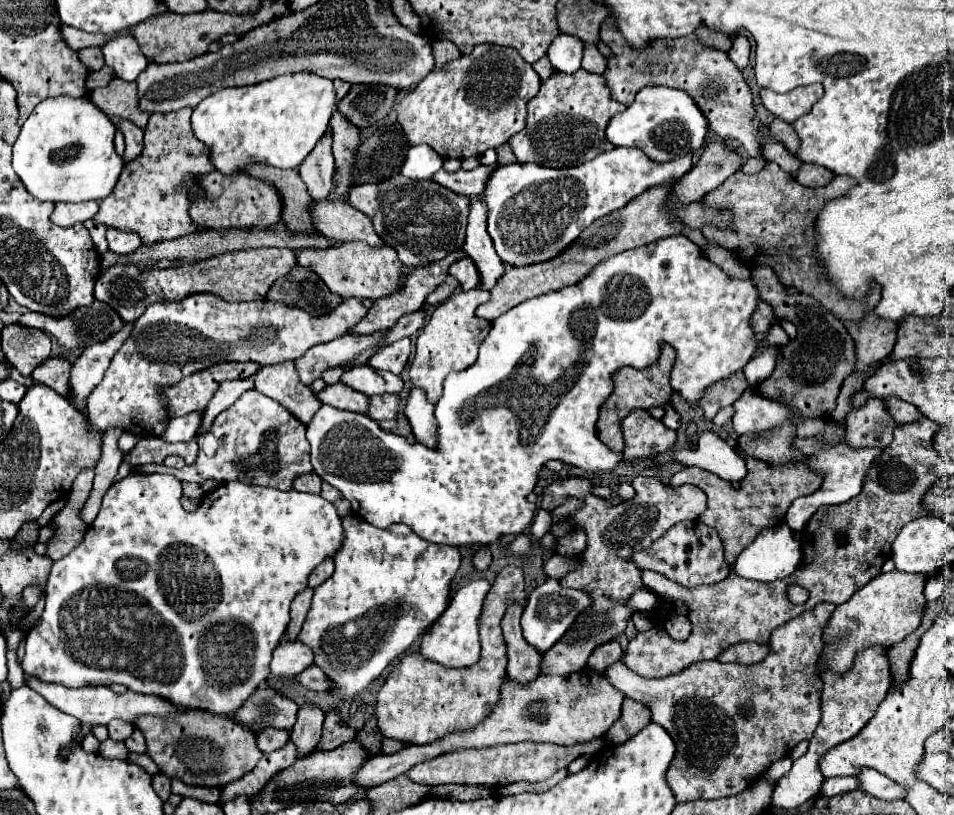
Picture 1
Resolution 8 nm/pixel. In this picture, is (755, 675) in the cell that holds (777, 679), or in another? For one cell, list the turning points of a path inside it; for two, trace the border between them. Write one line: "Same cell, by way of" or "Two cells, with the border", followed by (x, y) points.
Same cell, by way of (766, 680)

